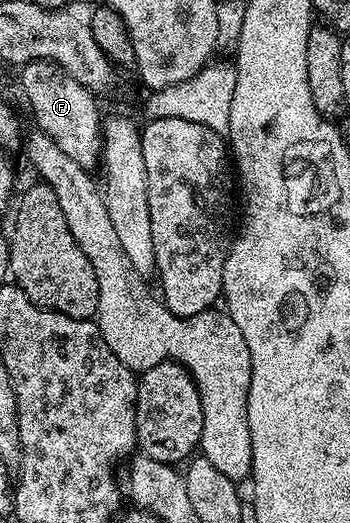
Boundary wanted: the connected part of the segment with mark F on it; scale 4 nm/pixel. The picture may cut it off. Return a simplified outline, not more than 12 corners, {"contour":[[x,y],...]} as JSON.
{"contour":[[48,60],[22,65],[38,131],[91,170],[96,93]]}

